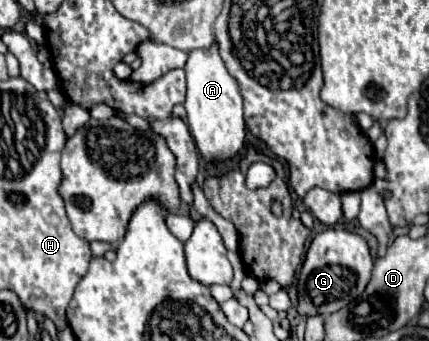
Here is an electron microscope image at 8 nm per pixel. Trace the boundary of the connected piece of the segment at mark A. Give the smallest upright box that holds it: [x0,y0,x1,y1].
[185,42,245,162]

